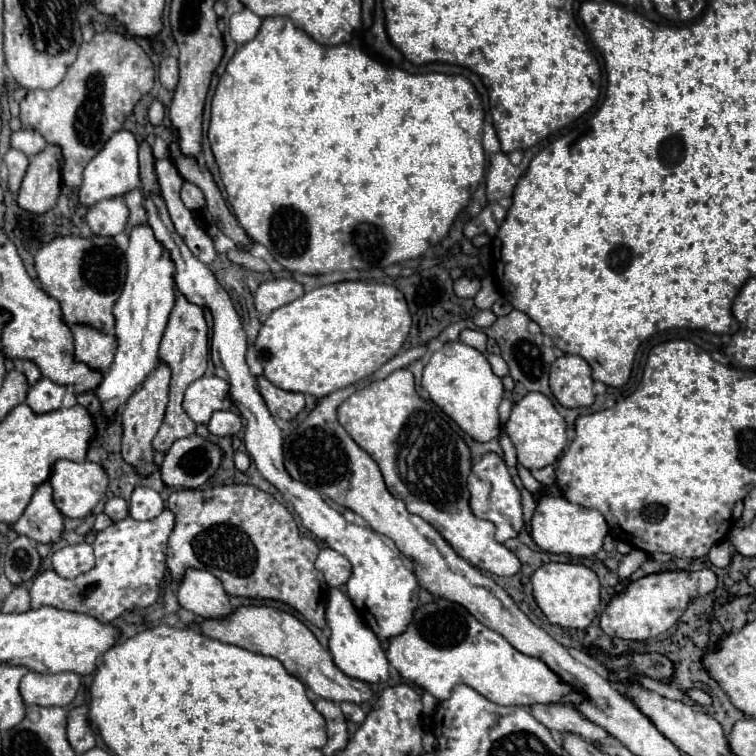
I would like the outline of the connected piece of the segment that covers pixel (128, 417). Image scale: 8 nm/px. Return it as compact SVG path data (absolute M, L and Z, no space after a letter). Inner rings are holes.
M159 364L149 378L135 390L135 394L127 400L121 416L123 416L123 444L121 444L121 456L127 464L131 464L139 476L151 476L153 472L159 470L159 466L153 462L153 438L163 424L165 408L169 402L169 378L171 372L165 364Z

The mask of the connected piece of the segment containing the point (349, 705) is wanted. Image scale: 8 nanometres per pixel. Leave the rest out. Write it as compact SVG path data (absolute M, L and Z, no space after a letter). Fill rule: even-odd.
M343 702L341 704L341 710L343 710L343 714L345 714L345 718L347 720L351 720L351 722L363 722L365 720L365 712L361 710L361 706L357 706L357 704L353 704L353 702Z

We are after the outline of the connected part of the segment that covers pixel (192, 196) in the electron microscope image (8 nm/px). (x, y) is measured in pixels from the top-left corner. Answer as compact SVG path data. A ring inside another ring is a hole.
M183 182L183 188L181 188L181 200L183 200L183 204L185 204L189 210L193 210L193 212L205 208L203 192L201 192L195 184L191 184L191 182Z

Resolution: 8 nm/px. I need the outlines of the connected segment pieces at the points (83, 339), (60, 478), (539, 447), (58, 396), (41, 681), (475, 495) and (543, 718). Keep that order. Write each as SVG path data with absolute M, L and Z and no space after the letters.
M73 324L71 332L75 340L75 358L89 364L91 368L107 372L113 364L117 338L85 324Z
M57 460L49 482L53 486L55 506L61 510L61 514L67 518L85 518L87 514L91 514L91 510L97 506L97 502L105 496L109 476L95 462L81 462L79 464L79 462L71 462L71 460Z
M529 392L519 402L515 402L511 416L505 424L505 432L517 448L519 464L523 464L529 470L545 468L545 466L553 464L567 444L565 418L555 410L553 402L547 396L543 396L541 392Z
M41 378L29 388L27 404L31 406L33 412L39 412L39 414L53 412L53 410L59 410L65 392L67 392L65 386L59 386L47 378Z
M27 672L21 680L21 696L27 704L39 706L69 706L81 686L81 676L73 672L39 674Z
M489 452L485 454L481 460L473 462L471 466L471 474L467 478L467 488L469 488L469 506L471 512L477 518L483 520L491 520L497 526L497 542L505 542L509 538L515 538L519 534L519 530L523 528L523 512L521 512L521 496L517 486L511 480L509 468L505 466L505 462Z
M535 704L529 710L535 716L535 720L539 720L549 730L557 730L563 734L577 734L587 742L603 742L605 738L609 738L609 734L601 726L587 720L573 706Z

